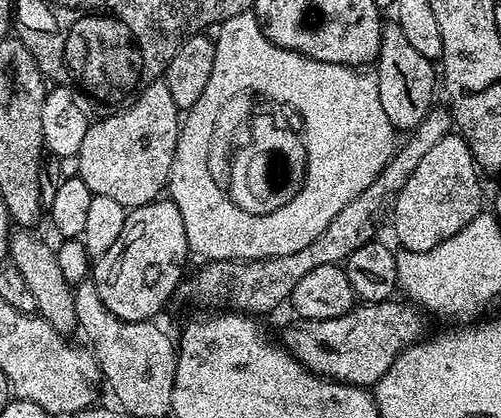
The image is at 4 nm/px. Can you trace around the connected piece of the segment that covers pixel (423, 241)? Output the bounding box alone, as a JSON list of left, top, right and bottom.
[393,134,483,252]

